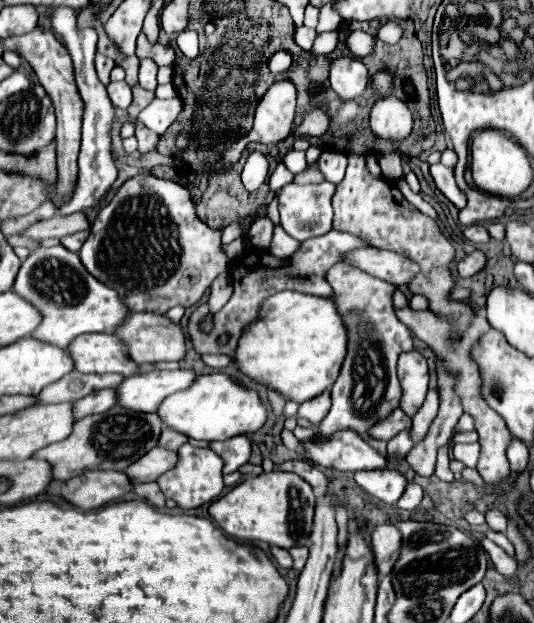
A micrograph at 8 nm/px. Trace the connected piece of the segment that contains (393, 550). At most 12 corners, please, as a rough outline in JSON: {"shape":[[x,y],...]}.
{"shape":[[378,525],[370,545],[378,575],[390,575],[400,551],[394,525]]}

